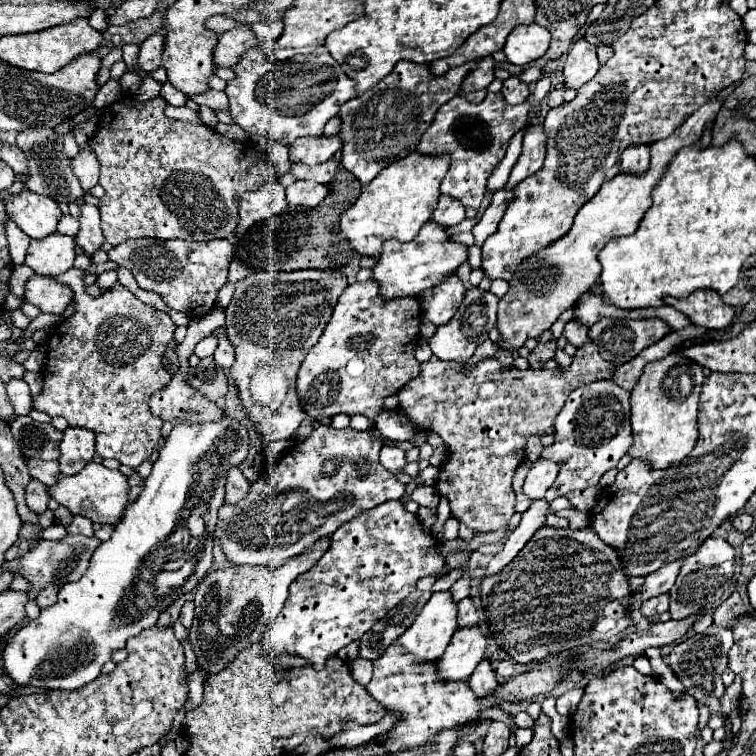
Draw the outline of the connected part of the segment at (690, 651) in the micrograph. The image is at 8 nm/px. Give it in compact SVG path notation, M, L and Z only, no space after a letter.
M712 624L704 634L694 634L686 638L684 642L676 644L672 652L666 656L668 666L676 674L676 678L686 686L686 692L694 696L700 704L704 704L710 714L718 714L724 720L728 720L722 712L722 696L724 696L724 684L722 674L728 668L728 652L732 648L732 632L724 626Z

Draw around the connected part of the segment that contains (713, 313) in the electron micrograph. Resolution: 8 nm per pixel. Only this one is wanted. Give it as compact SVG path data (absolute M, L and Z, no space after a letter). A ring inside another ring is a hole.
M696 290L686 298L666 298L666 302L684 312L692 324L708 330L724 330L736 314L736 308L724 304L714 290Z

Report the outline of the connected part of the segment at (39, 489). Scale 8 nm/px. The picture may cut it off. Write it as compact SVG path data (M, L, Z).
M30 480L30 484L26 486L28 508L42 514L48 508L48 500L50 500L50 494L46 492L46 486L42 486L42 482L38 482L38 480Z

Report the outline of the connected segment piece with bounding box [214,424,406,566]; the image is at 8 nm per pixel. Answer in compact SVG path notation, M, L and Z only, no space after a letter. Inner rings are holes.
M316 426L312 434L300 442L294 450L284 454L270 474L260 476L246 498L236 504L222 504L218 510L218 524L214 530L216 540L222 544L222 552L234 564L266 564L266 566L282 566L286 558L300 554L306 550L310 542L316 542L322 536L330 536L338 526L360 514L362 510L374 508L388 500L400 500L406 490L404 484L394 478L386 468L378 462L378 450L382 448L382 440L370 432L358 432L352 428L336 430L332 426Z

